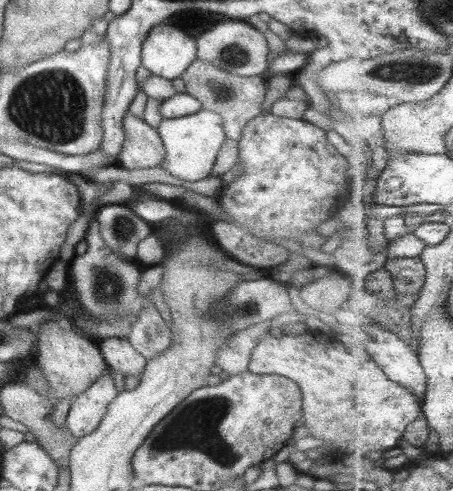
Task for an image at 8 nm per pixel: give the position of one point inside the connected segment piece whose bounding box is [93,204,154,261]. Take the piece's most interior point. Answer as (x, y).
(120, 229)

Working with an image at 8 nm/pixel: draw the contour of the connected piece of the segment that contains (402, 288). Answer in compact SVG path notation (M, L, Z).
M420 256L384 259L381 263L391 273L398 293L417 294L423 288L428 270Z

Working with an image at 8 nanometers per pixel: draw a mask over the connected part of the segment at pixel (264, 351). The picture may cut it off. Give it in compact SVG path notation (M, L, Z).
M318 331L303 334L281 334L275 338L267 333L249 356L248 371L253 374L284 376L297 383L302 394L302 419L309 434L325 441L328 454L320 467L341 470L349 465L373 465L376 459L397 451L397 444L407 427L422 415L420 398L408 388L393 382L364 346L356 347L344 337L333 339Z

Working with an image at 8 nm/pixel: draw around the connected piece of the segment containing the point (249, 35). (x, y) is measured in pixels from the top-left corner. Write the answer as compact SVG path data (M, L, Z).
M225 20L196 38L196 58L211 63L213 68L243 77L263 76L267 70L267 42L263 33L245 20Z

